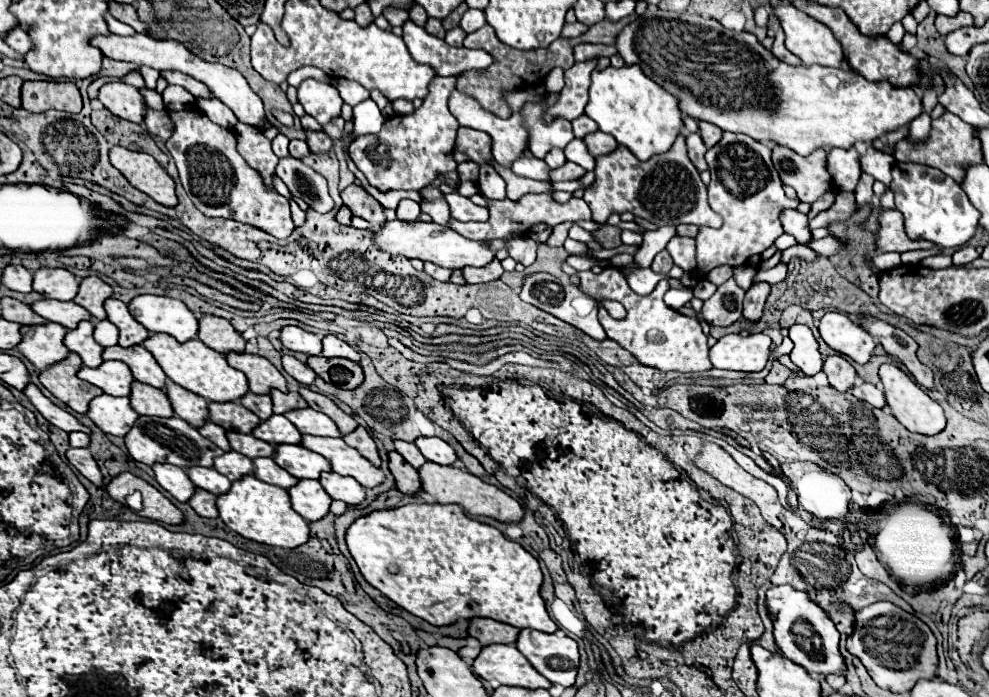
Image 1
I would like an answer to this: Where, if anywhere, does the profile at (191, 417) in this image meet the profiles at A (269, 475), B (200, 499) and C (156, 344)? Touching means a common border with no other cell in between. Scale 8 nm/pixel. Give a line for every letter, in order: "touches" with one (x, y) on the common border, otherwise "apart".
A: apart
B: apart
C: touches (188, 390)

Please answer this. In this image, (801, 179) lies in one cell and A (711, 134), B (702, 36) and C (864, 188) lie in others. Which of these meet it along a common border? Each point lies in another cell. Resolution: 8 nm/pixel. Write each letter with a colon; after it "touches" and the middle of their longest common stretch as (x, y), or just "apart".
A: apart
B: touches (798, 152)
C: apart

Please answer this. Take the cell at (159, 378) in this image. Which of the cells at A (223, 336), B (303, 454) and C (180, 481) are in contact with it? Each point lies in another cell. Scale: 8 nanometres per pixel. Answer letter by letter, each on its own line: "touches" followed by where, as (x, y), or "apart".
A: apart
B: apart
C: apart

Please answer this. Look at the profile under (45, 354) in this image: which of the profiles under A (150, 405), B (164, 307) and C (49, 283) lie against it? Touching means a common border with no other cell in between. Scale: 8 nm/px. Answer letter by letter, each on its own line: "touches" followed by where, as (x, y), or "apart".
A: apart
B: apart
C: apart

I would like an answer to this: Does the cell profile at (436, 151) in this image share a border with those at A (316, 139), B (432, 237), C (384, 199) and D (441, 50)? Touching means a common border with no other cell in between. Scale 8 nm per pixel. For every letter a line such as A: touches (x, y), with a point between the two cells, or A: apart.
A: apart
B: apart
C: touches (371, 184)
D: touches (445, 76)

